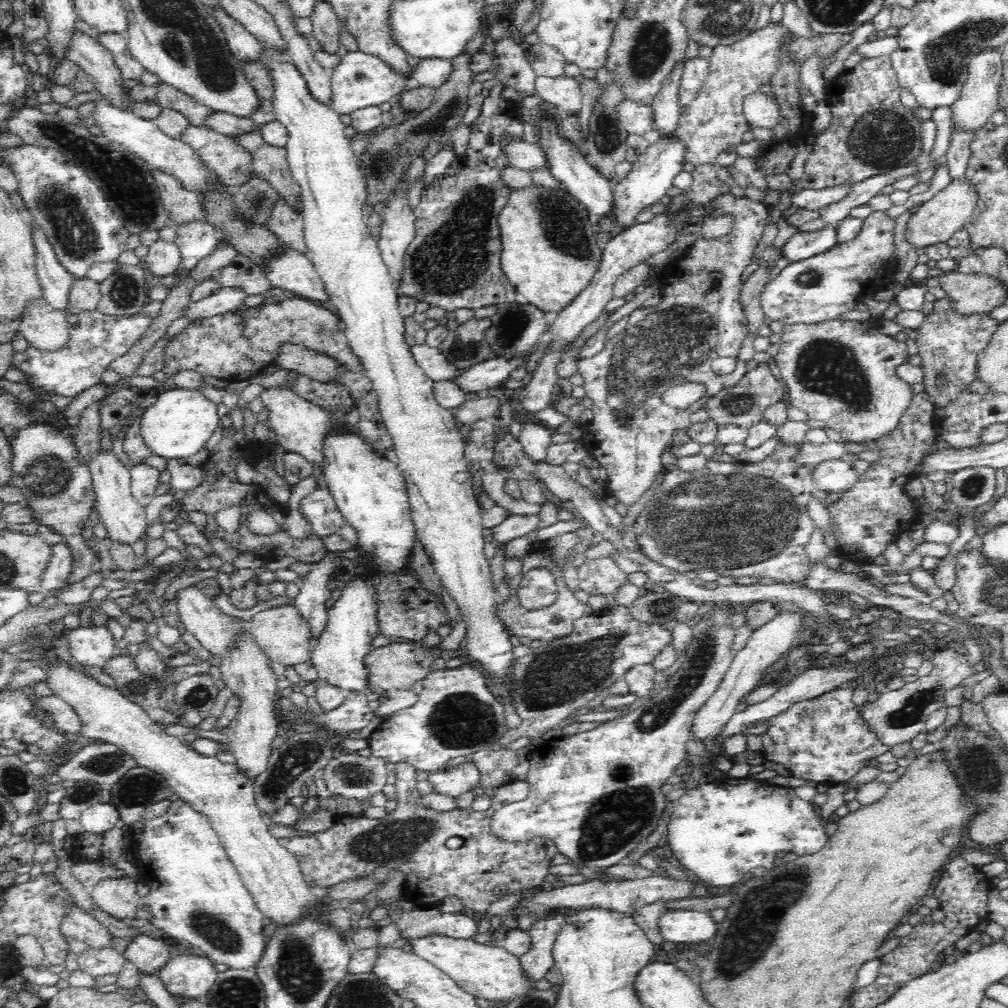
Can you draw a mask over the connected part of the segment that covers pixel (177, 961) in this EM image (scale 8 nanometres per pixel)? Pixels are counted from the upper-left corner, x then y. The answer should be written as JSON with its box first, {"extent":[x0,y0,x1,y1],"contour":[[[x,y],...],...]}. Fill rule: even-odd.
{"extent":[154,954,219,997],"contour":[[[176,954],[171,955],[170,960],[156,969],[154,974],[160,977],[172,996],[195,997],[207,994],[216,982],[219,972],[214,965],[208,955]]]}

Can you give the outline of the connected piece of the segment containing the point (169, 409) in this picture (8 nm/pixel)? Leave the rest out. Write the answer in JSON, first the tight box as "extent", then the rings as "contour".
{"extent":[140,387,222,460],"contour":[[[177,387],[166,389],[158,394],[155,403],[140,415],[141,439],[150,452],[166,460],[190,458],[206,446],[206,442],[221,422],[221,412],[222,409],[210,402],[202,392]]]}

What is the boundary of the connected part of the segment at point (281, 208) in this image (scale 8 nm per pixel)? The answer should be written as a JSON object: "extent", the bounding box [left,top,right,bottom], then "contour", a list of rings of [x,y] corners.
{"extent":[265,197,308,255],"contour":[[[281,197],[274,202],[274,206],[270,210],[270,216],[266,220],[265,228],[276,234],[282,246],[290,246],[297,252],[308,255],[303,217]]]}

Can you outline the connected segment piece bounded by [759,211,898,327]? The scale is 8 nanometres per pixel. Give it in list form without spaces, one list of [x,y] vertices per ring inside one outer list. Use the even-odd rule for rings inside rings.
[[[874,211],[863,220],[862,231],[853,242],[838,244],[829,252],[806,260],[790,262],[770,282],[766,282],[759,292],[760,306],[766,320],[770,320],[770,323],[782,322],[784,327],[794,327],[796,324],[812,325],[848,317],[865,296],[872,297],[872,294],[884,287],[876,274],[884,270],[884,264],[890,258],[895,258],[894,229],[897,221],[882,211]]]

